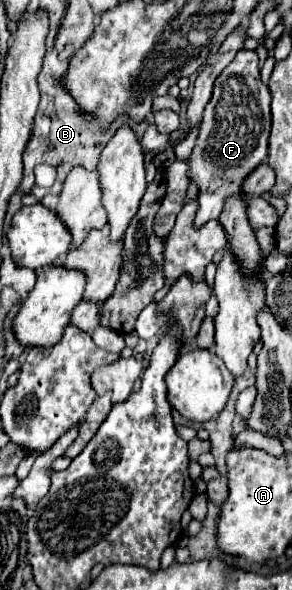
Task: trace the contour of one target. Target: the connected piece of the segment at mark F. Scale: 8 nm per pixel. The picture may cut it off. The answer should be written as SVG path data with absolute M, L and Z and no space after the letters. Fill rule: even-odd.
M243 49L217 77L213 95L205 107L201 135L191 153L189 179L193 179L199 187L195 225L219 219L225 195L229 195L237 183L243 183L243 179L267 157L269 131L269 87L261 83L257 53Z

